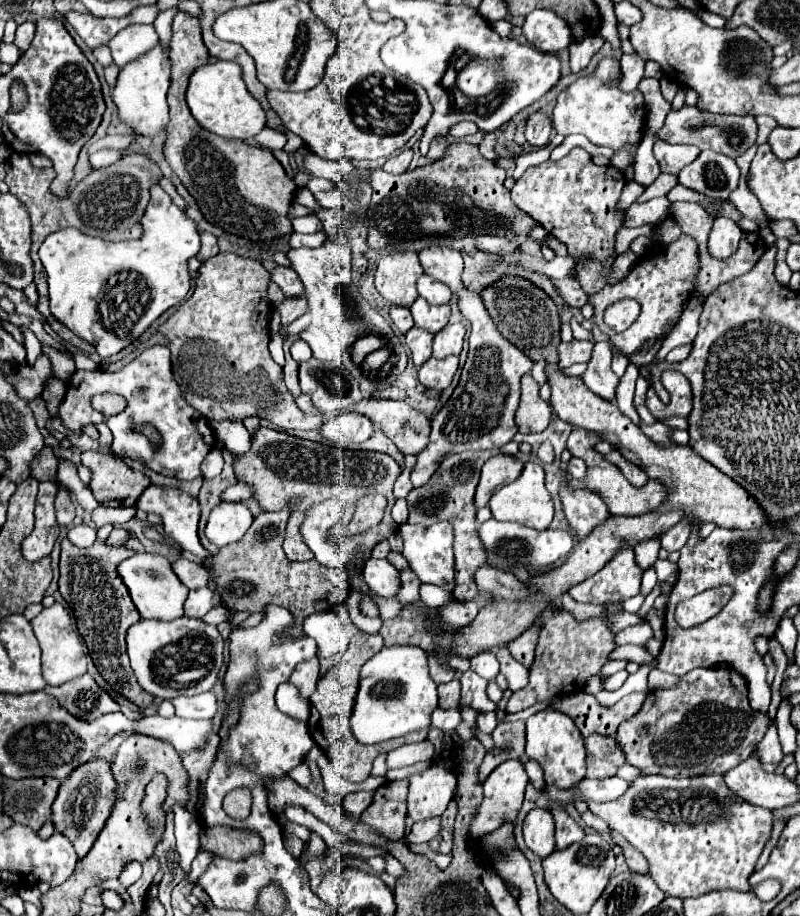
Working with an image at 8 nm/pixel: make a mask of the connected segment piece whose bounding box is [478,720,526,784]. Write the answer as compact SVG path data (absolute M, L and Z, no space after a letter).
M506 722L496 726L496 730L492 732L492 738L496 742L494 752L488 752L484 756L484 762L480 764L478 770L478 782L482 784L490 772L500 766L502 762L510 760L510 758L522 758L526 756L524 752L524 742L526 742L526 734L524 734L524 722Z

